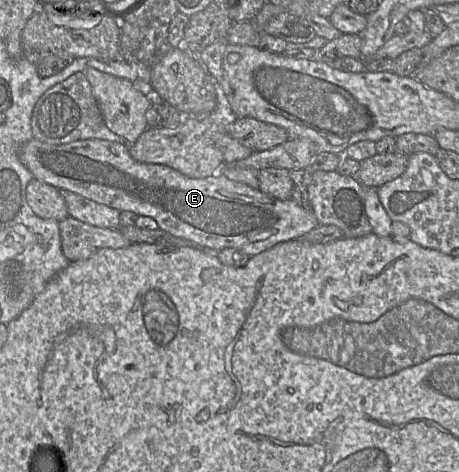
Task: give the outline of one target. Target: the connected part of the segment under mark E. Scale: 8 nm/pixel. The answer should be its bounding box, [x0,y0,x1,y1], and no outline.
[19,138,319,257]

